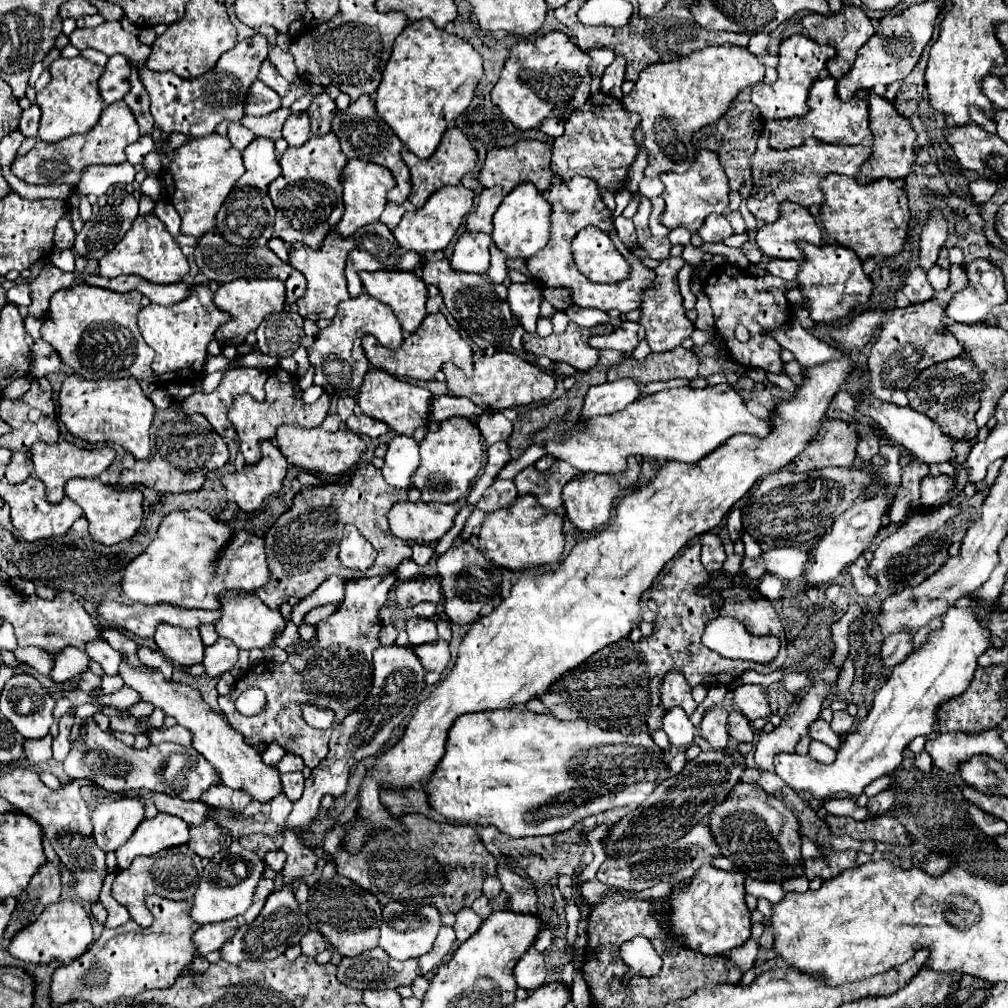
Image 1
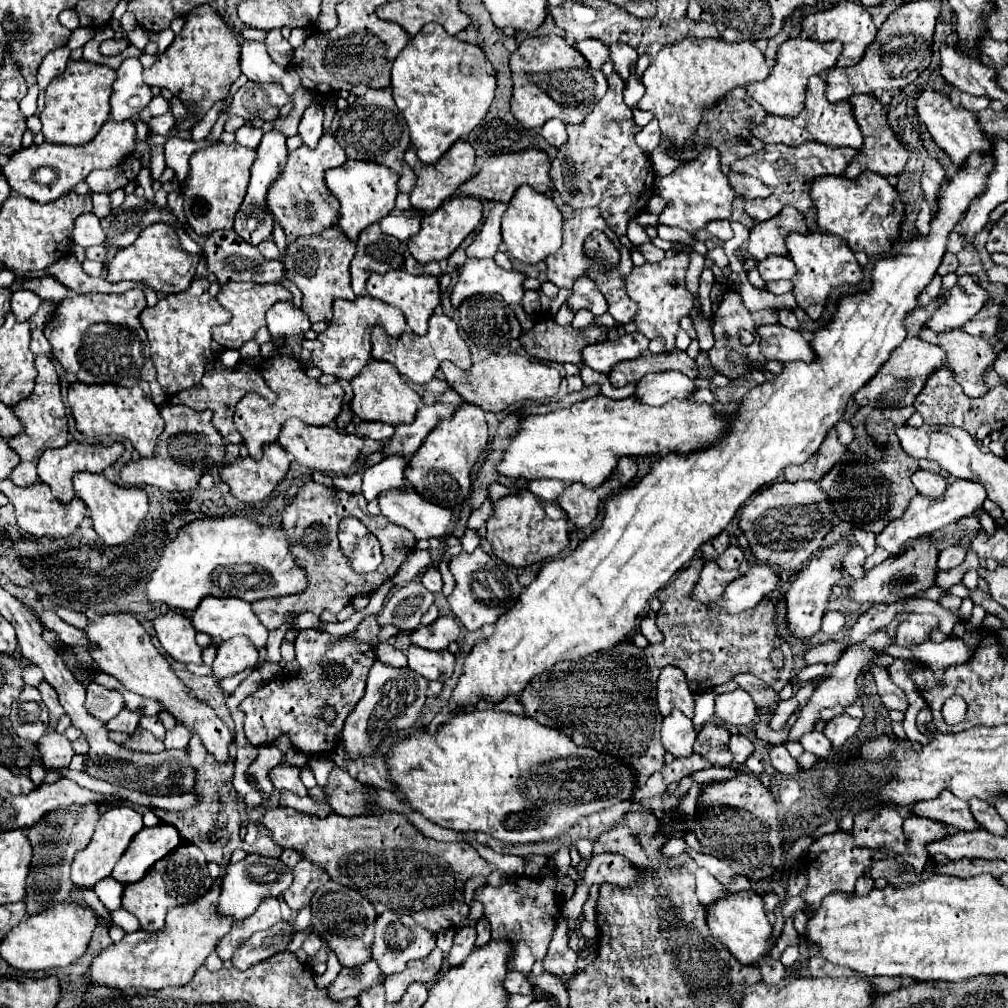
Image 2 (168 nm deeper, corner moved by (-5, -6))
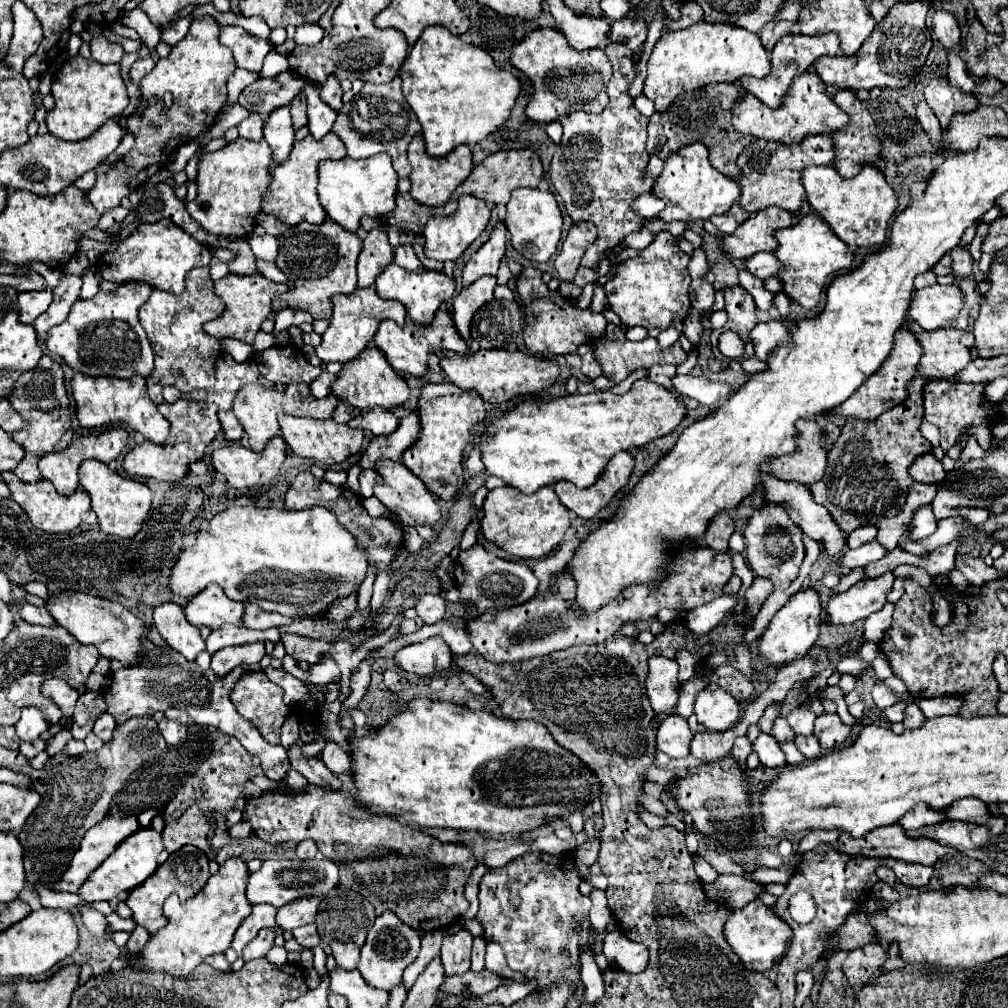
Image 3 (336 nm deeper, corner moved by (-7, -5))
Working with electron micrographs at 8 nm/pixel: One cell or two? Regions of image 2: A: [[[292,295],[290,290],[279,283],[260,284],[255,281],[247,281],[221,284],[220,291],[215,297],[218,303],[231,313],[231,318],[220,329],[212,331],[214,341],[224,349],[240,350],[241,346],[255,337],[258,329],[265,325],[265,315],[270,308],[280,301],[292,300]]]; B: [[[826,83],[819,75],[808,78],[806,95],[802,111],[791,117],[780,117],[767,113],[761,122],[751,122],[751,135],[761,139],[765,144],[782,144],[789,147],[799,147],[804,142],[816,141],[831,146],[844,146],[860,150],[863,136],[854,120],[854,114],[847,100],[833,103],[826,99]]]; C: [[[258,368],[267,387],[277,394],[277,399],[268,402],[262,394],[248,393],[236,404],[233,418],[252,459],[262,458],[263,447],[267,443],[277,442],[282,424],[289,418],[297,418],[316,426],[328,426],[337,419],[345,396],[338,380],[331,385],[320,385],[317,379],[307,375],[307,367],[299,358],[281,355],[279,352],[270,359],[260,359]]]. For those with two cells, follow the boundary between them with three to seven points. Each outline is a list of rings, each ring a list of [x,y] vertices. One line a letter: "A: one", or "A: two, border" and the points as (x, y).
A: one
B: one
C: one

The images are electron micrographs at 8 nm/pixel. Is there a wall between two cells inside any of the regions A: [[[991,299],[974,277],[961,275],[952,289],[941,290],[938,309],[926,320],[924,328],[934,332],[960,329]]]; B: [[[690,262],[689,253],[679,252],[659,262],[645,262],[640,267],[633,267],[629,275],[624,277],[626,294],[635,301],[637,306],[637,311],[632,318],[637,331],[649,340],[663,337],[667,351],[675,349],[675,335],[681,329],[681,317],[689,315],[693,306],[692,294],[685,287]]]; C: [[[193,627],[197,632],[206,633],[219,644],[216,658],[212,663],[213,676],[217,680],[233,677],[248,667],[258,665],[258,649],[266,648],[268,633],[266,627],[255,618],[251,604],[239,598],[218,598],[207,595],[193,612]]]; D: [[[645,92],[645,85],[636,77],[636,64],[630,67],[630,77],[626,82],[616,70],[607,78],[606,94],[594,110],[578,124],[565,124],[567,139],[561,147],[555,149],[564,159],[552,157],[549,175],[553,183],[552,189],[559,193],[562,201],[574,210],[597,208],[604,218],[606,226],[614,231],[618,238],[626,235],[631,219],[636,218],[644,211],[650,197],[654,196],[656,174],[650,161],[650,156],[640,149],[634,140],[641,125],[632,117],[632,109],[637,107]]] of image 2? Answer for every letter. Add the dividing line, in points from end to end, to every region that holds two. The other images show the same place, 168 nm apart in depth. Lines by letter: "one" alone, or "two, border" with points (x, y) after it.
A: one
B: one
C: two, border (218, 643), (237, 635), (243, 635), (258, 648)
D: two, border (625, 82), (622, 89), (622, 97), (623, 101), (631, 109)

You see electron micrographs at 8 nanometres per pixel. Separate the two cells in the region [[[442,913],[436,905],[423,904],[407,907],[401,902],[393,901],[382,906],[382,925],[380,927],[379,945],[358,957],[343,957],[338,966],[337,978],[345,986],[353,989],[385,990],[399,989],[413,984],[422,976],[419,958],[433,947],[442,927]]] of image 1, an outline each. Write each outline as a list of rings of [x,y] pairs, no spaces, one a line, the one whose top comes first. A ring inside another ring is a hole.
[[[393,901],[382,906],[382,925],[380,927],[379,945],[396,960],[421,957],[433,947],[442,927],[442,913],[436,905],[423,904],[407,907],[401,902]]]
[[[383,948],[363,952],[358,957],[343,957],[338,966],[337,978],[353,989],[399,989],[413,984],[422,976],[419,958],[396,960]]]

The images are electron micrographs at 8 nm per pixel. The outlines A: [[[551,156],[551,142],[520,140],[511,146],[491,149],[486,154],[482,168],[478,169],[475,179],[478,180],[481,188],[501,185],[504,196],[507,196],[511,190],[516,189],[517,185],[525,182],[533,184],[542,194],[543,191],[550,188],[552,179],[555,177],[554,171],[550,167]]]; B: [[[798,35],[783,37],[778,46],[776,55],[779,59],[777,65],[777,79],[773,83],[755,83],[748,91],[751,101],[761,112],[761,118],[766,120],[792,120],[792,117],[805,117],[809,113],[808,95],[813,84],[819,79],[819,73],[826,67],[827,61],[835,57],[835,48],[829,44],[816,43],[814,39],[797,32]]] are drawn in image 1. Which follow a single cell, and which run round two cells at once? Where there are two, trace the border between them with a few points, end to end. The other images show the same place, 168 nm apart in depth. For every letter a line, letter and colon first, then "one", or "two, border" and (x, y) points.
A: one
B: one

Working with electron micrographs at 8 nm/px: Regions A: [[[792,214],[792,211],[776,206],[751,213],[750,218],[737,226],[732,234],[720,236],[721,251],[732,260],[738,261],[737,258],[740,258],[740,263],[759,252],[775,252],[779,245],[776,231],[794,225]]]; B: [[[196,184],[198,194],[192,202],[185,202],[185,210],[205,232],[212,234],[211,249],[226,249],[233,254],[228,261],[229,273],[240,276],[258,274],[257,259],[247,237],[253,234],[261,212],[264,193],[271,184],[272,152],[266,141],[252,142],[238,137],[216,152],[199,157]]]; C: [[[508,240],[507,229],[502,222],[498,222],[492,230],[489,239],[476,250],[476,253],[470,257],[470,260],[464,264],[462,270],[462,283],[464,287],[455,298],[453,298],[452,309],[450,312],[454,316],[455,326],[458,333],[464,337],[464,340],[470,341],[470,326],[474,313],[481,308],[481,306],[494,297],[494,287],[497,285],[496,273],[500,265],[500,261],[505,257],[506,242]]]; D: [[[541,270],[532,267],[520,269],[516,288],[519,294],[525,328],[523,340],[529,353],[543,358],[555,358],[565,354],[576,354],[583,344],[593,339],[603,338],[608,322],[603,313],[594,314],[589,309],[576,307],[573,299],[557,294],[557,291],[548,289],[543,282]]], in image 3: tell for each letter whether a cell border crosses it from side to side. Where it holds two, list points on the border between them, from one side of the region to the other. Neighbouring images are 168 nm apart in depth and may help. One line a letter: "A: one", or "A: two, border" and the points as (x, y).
A: one
B: two, border (212, 235), (229, 236), (246, 238)
C: two, border (494, 275), (484, 274), (464, 287)
D: one

